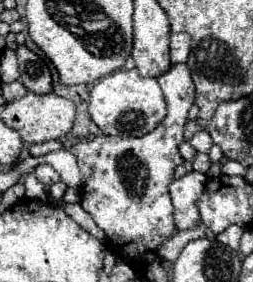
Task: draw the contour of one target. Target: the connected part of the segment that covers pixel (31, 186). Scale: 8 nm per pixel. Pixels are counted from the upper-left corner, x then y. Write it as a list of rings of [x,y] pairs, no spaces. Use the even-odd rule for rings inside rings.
[[[34,173],[28,175],[26,179],[26,197],[28,199],[38,199],[38,201],[46,201],[46,187],[42,183],[38,183],[38,179],[34,177]]]

